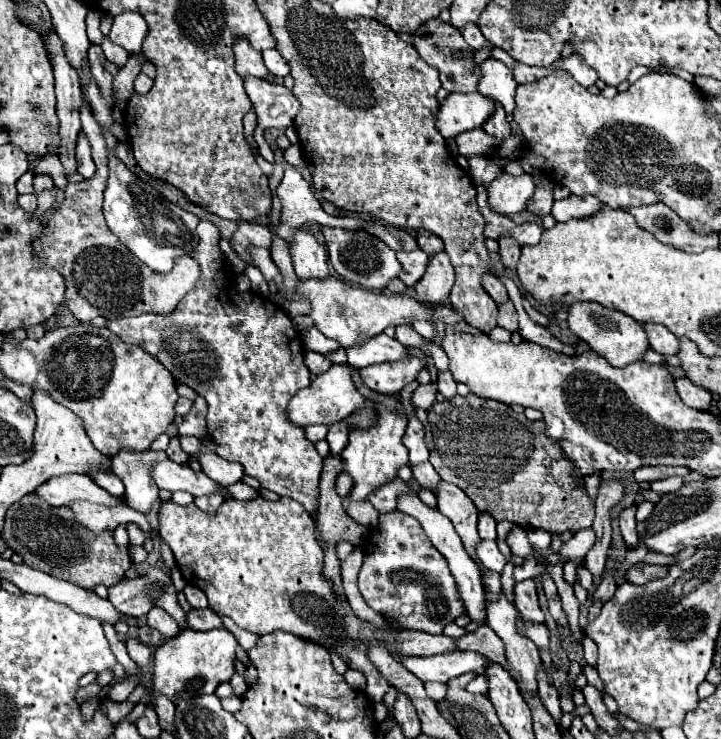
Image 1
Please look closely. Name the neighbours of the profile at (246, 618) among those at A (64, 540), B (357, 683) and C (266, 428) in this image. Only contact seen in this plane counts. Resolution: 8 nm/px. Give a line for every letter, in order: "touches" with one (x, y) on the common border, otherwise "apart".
A: apart
B: touches (363, 674)
C: touches (297, 502)

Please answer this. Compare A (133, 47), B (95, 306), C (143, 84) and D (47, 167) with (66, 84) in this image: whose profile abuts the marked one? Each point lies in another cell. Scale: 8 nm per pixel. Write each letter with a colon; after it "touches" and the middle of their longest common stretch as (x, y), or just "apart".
A: apart
B: touches (80, 117)
C: apart
D: touches (62, 165)

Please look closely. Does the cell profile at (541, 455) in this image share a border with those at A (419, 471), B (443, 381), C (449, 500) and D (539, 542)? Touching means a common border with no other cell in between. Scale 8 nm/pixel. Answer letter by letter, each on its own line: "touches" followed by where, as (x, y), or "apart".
A: touches (434, 470)
B: touches (449, 399)
C: touches (463, 492)
D: touches (539, 528)

